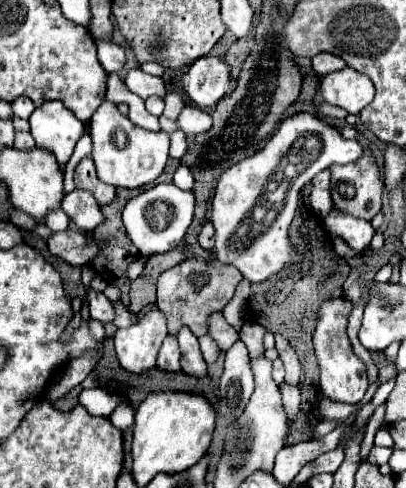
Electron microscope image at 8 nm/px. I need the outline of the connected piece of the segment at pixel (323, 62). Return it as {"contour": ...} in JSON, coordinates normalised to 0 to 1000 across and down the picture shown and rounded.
{"contour":[[[783,109],[773,121],[768,121],[768,141],[783,150],[783,154],[808,154],[818,145],[837,145],[847,141],[852,129],[847,121],[837,121],[833,113],[818,113],[818,109]]]}

